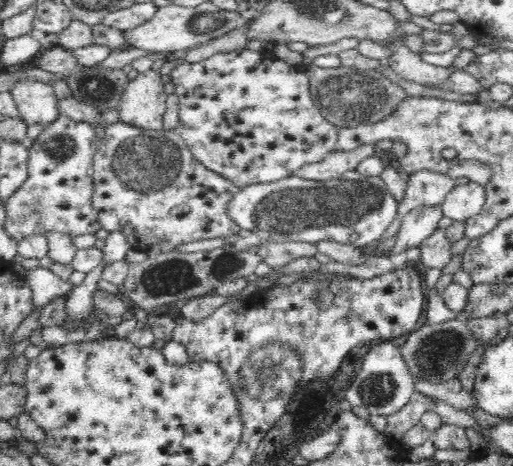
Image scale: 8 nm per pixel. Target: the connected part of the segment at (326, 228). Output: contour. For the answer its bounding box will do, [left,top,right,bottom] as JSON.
[226,170,399,249]

